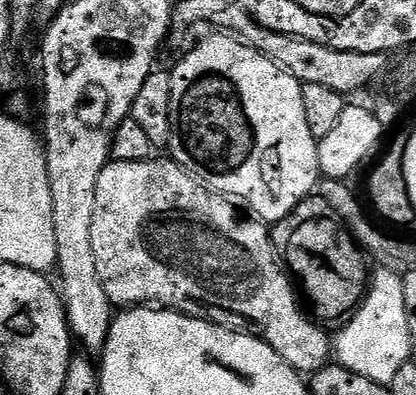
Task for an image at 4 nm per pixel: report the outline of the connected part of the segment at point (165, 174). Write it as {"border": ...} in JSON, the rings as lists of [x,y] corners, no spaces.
{"border":[[[149,158],[138,162],[112,160],[104,167],[102,174],[98,174],[98,186],[94,190],[94,222],[90,226],[90,246],[94,246],[94,266],[98,266],[98,278],[102,282],[102,290],[106,290],[106,298],[110,298],[114,306],[159,306],[164,310],[180,312],[184,316],[193,316],[195,320],[209,320],[212,324],[219,324],[221,328],[235,329],[240,325],[252,324],[251,331],[266,341],[298,374],[311,374],[323,368],[333,355],[333,341],[320,329],[323,327],[315,319],[310,318],[305,309],[305,313],[300,309],[301,301],[298,299],[297,289],[282,263],[277,245],[276,248],[272,245],[272,236],[268,233],[269,225],[266,221],[246,202],[233,200],[230,196],[222,196],[205,188],[175,160],[156,159]]]}

